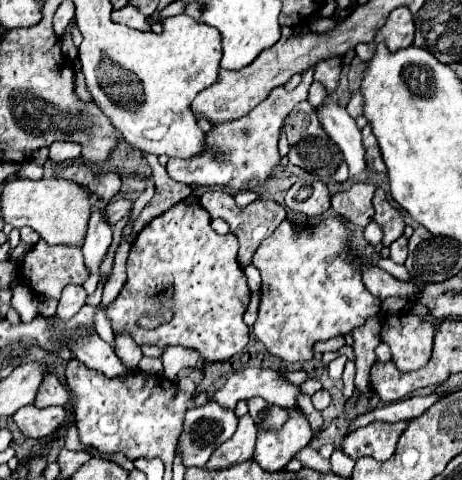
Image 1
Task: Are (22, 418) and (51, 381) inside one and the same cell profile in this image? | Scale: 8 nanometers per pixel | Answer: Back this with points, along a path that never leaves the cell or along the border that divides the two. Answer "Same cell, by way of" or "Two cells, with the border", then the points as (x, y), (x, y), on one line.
Two cells, with the border (34, 405), (38, 408), (47, 408), (48, 406), (57, 405), (68, 408)

